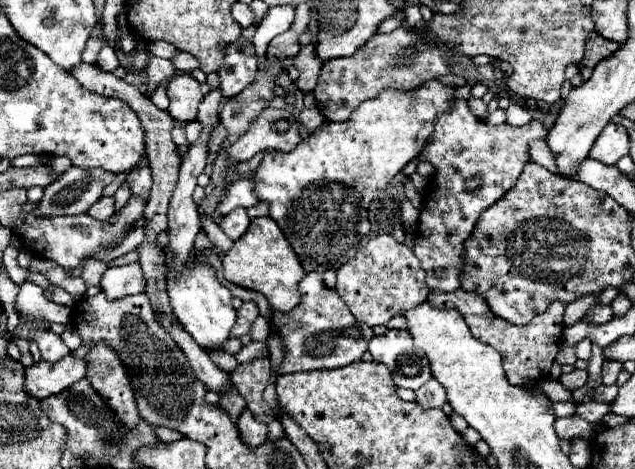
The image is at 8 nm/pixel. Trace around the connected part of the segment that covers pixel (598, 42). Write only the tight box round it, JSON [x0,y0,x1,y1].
[579,32,619,80]

